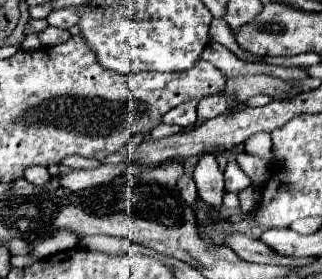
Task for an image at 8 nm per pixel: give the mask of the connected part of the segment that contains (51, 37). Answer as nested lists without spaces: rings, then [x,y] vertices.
[[[48,26],[48,30],[44,30],[44,32],[40,32],[40,34],[38,34],[38,38],[40,38],[42,46],[52,48],[52,46],[58,46],[58,44],[66,42],[66,40],[70,38],[70,34],[68,34],[68,32],[64,32],[64,30],[60,30],[60,28]]]

